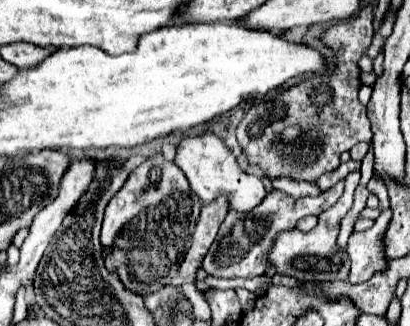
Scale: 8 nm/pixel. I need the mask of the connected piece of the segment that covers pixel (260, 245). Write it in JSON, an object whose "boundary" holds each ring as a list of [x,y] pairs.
{"boundary":[[[339,181],[331,189],[319,193],[317,197],[301,197],[301,199],[293,199],[291,195],[273,189],[265,195],[265,199],[255,209],[251,209],[251,213],[229,211],[225,221],[219,227],[219,233],[217,233],[209,253],[203,259],[205,271],[217,273],[217,277],[255,277],[255,275],[265,273],[267,249],[271,249],[269,241],[275,241],[275,237],[283,231],[295,229],[295,223],[299,219],[323,213],[341,195],[343,195],[343,181]]]}

